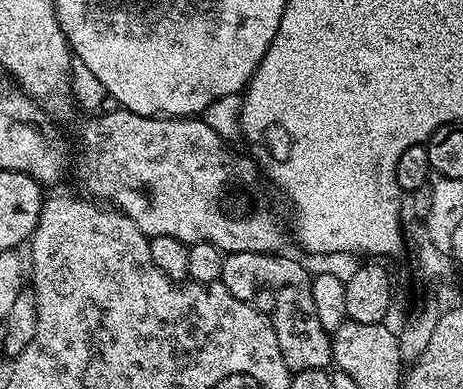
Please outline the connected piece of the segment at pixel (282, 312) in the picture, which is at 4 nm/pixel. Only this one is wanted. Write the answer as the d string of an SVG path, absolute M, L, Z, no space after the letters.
M280 252L224 254L219 281L235 298L267 316L274 328L274 336L278 336L278 348L289 372L328 370L333 365L332 336L330 331L322 328L322 320L318 320L318 311L314 309L314 295L310 292L313 275L308 274L302 263L284 256Z

